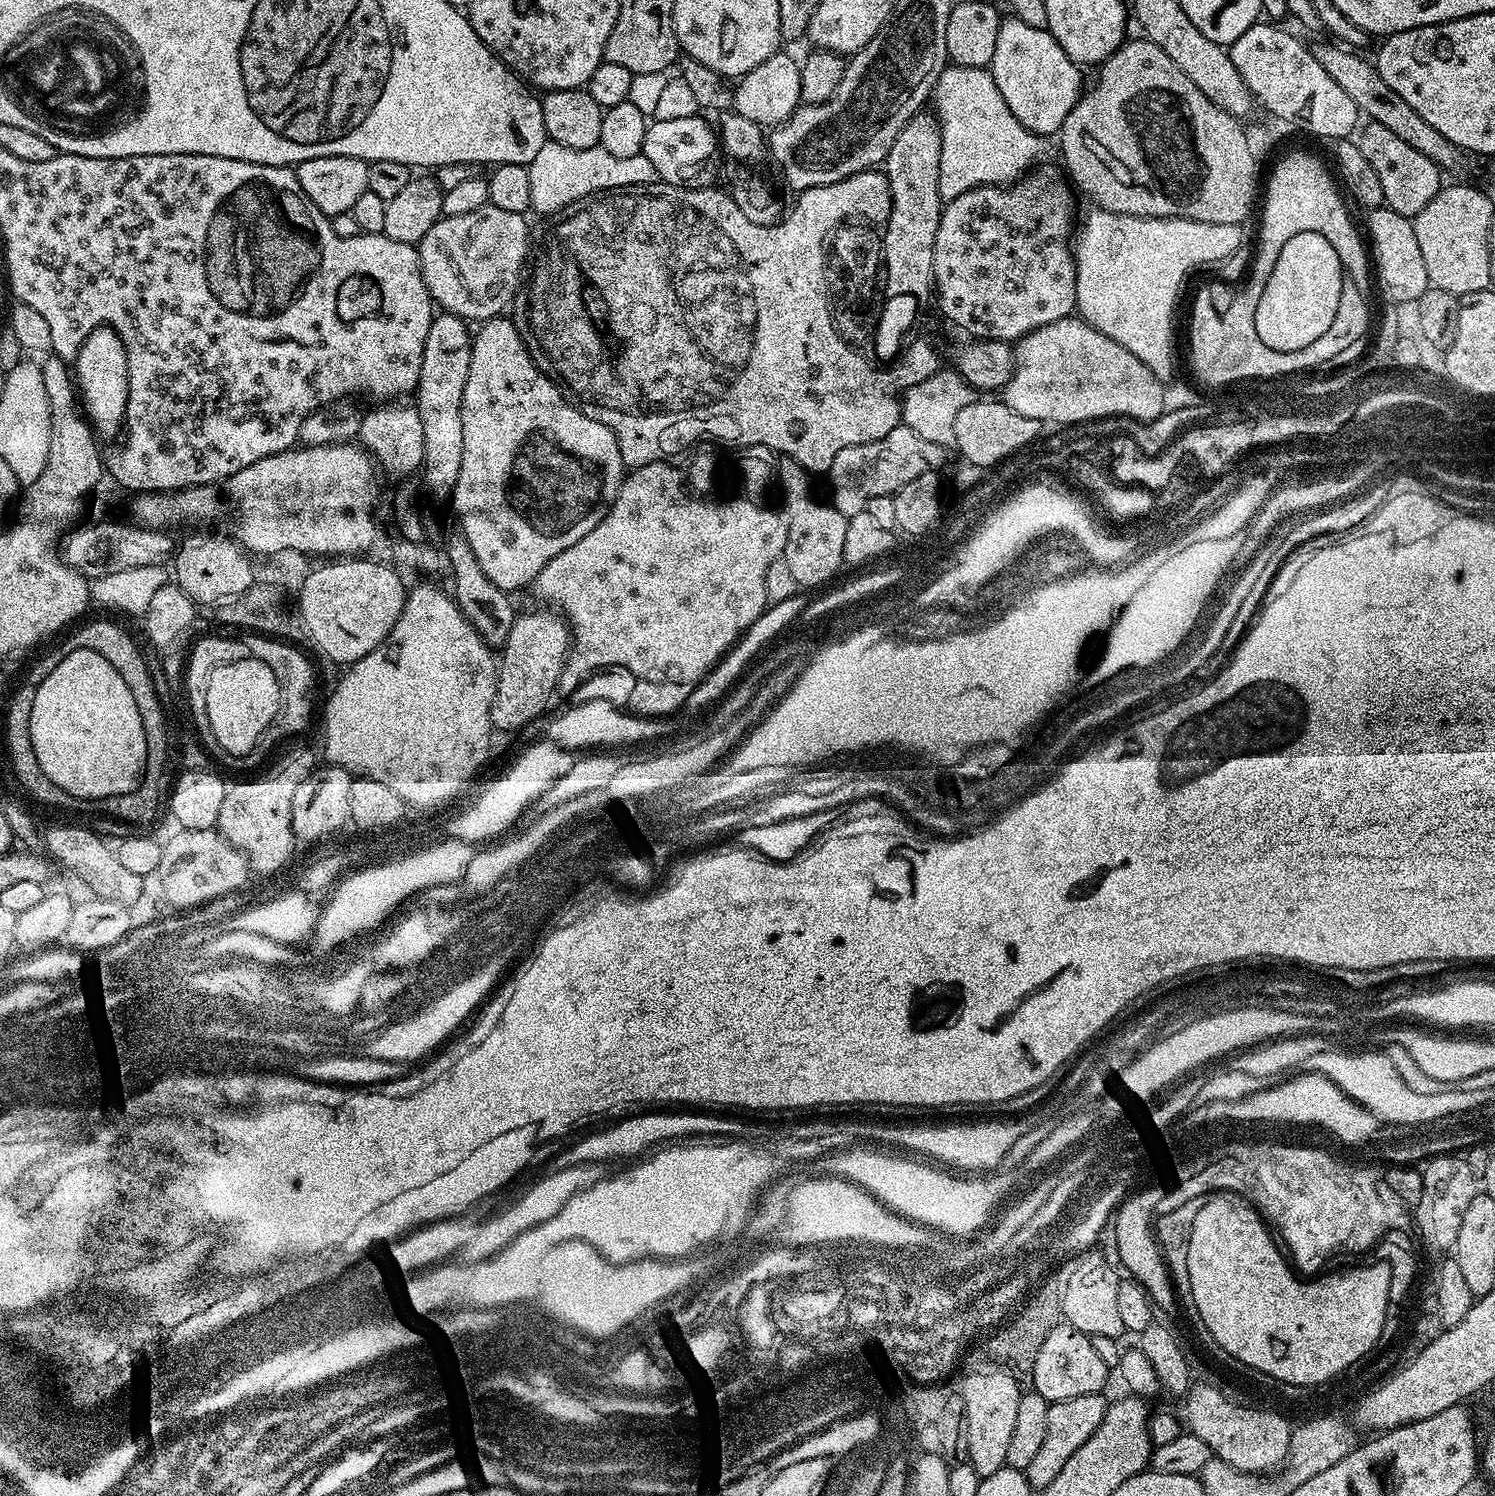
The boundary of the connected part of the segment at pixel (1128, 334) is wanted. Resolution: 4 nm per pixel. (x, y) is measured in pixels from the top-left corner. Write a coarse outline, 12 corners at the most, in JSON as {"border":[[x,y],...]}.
{"border":[[1092,210],[1076,312],[1173,379],[1184,275],[1240,224]]}

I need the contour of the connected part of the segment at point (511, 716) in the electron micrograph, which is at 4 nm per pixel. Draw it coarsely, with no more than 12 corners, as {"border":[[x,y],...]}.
{"border":[[520,612],[498,656],[497,733],[544,716],[568,659],[563,617]]}

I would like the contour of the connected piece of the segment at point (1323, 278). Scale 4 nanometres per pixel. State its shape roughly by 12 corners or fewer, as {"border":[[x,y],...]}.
{"border":[[1331,239],[1282,246],[1254,326],[1302,350],[1338,314],[1346,269]]}

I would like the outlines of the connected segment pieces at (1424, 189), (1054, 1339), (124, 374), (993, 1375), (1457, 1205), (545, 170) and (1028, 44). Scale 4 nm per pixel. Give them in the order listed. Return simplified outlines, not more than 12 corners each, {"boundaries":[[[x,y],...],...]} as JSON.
{"boundaries":[[[1371,122],[1358,143],[1384,204],[1414,218],[1439,194],[1440,167]],[[1054,1326],[1031,1361],[1049,1402],[1103,1393],[1092,1337]],[[101,326],[74,361],[82,411],[101,437],[124,428],[128,359]],[[1003,1367],[962,1389],[962,1440],[981,1478],[1008,1462],[1022,1387]],[[1456,1154],[1423,1165],[1414,1228],[1455,1249],[1478,1178]],[[545,142],[527,165],[531,211],[646,188],[650,158]],[[1001,21],[988,69],[1019,124],[1055,135],[1084,88],[1048,30]]]}

